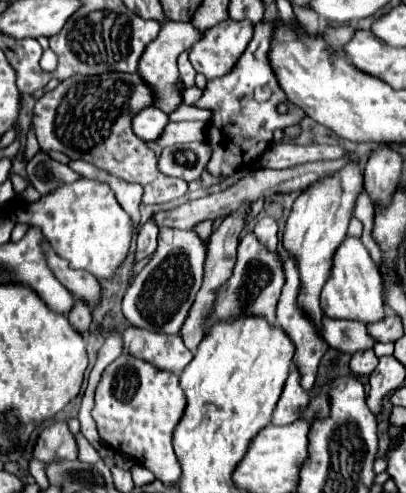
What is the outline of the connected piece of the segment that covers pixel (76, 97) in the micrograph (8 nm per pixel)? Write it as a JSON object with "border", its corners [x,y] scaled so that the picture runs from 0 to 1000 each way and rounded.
{"border":[[[286,146],[261,162],[177,154],[89,207],[79,247],[108,308],[143,304],[172,325],[212,325],[310,369],[340,369],[355,377],[355,414],[409,414],[448,402],[463,389],[463,373],[443,361],[394,353],[379,308],[325,268],[325,235],[345,227],[345,219],[379,215],[379,207],[384,195],[374,178],[365,178],[340,150]]]}

